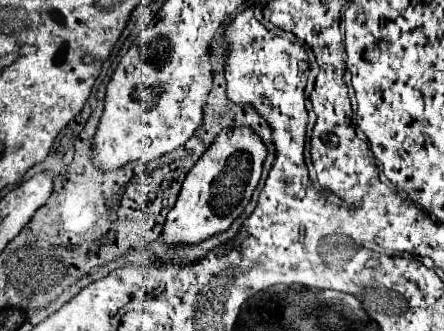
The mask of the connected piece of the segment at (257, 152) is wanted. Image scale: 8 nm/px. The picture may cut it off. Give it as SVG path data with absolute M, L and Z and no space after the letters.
M225 127L187 173L177 203L163 227L165 243L201 243L211 235L227 231L251 201L265 157L267 145L251 127Z

